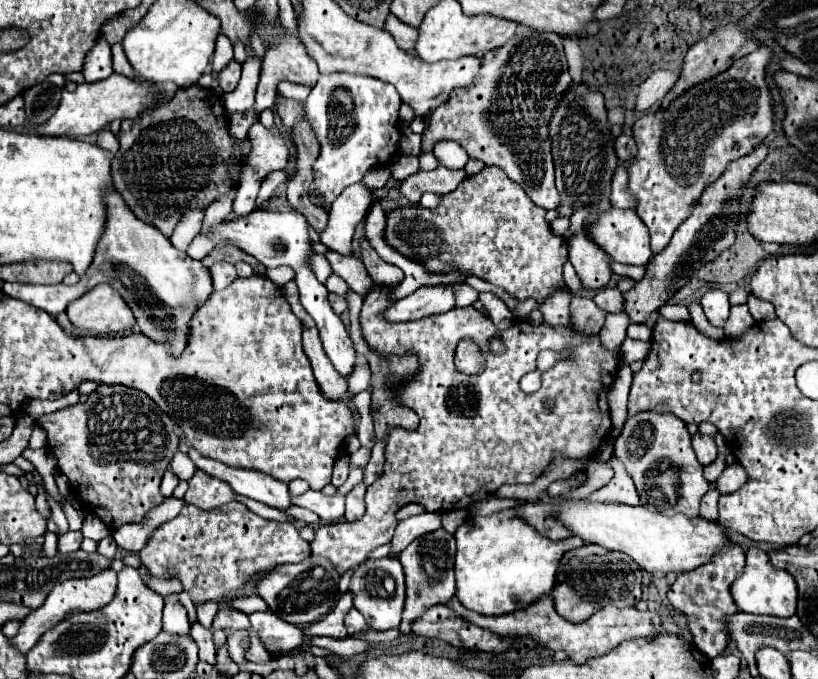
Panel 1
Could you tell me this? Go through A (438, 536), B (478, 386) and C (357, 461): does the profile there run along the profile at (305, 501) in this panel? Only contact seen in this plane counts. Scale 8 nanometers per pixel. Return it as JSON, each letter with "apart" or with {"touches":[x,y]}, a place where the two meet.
{"A":"apart","B":{"touches":[332,522]},"C":"apart"}

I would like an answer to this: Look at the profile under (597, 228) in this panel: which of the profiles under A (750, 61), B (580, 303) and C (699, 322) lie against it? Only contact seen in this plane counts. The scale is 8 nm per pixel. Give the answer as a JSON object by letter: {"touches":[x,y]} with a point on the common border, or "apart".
{"A":{"touches":[647,228]},"B":"apart","C":"apart"}

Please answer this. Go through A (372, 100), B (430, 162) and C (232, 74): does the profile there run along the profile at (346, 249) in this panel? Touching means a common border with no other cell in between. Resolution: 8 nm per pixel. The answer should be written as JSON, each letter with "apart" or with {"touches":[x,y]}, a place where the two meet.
{"A":{"touches":[342,191]},"B":"apart","C":"apart"}

